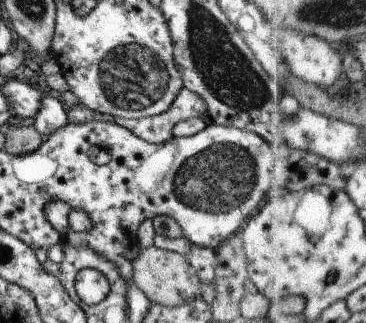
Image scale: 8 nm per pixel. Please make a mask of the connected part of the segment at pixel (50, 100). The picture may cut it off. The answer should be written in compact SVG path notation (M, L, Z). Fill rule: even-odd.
M40 83L38 84L43 100L39 113L33 117L33 126L43 139L46 139L51 133L63 128L70 120L67 116L66 106L54 97L49 96L47 89Z

